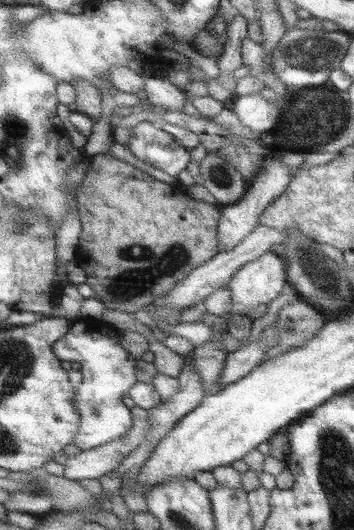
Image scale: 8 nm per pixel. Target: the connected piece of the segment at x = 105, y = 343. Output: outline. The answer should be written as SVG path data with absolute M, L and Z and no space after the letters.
M73 323L66 337L55 344L55 355L61 360L75 361L81 365L83 374L82 385L77 389L76 409L82 417L80 432L76 434L74 444L80 450L94 449L100 445L110 443L124 435L134 425L132 409L126 407L122 397L138 383L136 377L136 360L121 343L121 332L112 329L110 333L96 330L90 323Z

